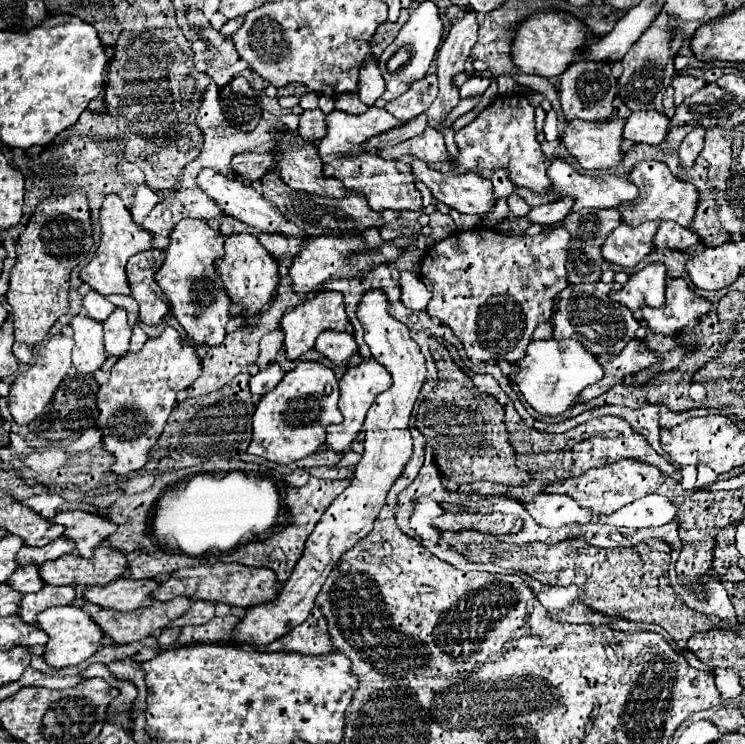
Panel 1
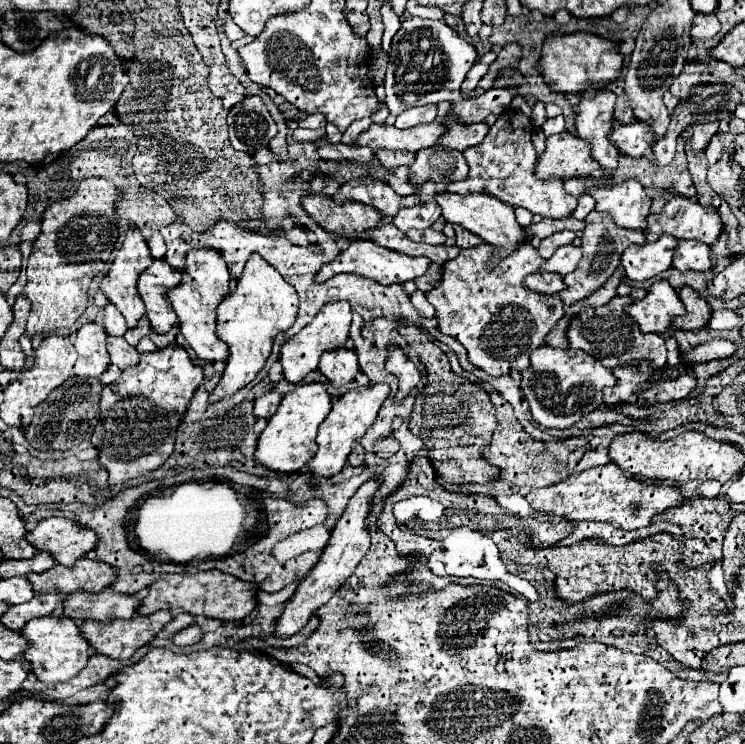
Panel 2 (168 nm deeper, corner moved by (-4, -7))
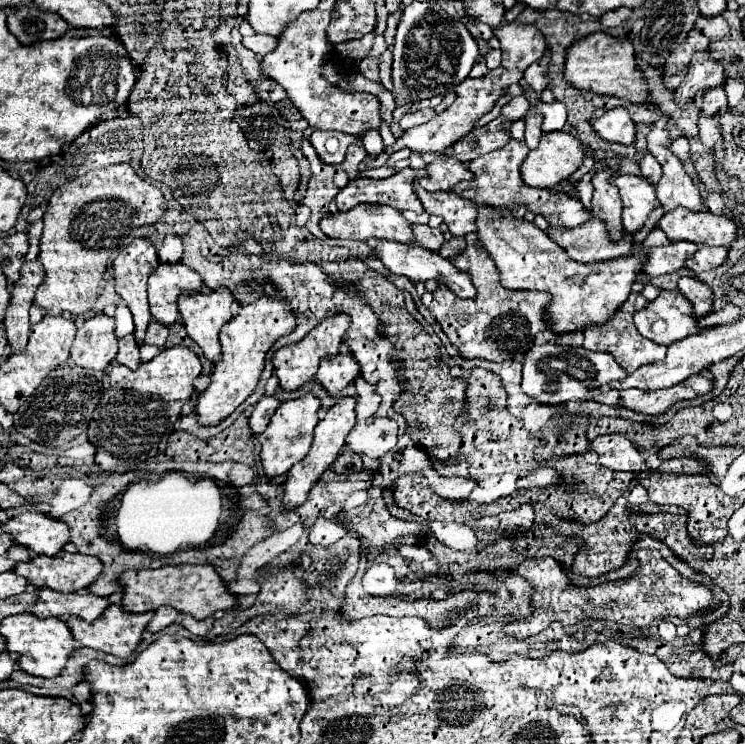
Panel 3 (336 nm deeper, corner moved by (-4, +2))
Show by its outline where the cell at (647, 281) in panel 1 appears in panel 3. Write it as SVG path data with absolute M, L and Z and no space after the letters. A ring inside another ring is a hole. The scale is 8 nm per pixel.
M661 290L661 294L649 302L643 310L633 314L637 330L657 342L657 344L673 344L689 334L697 334L693 306L679 292Z

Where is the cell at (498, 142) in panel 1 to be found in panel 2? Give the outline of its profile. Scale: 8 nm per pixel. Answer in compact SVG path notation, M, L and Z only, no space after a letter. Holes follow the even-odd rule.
M505 111L499 115L497 123L491 127L485 141L477 147L469 147L463 151L467 165L469 165L469 177L465 181L455 181L445 187L449 193L469 195L469 193L485 193L491 197L497 197L499 201L511 205L511 207L525 207L531 213L539 213L547 219L567 219L577 207L577 199L569 195L563 189L561 179L547 179L539 181L533 173L533 167L537 163L537 153L531 143L531 119L527 119L519 111Z

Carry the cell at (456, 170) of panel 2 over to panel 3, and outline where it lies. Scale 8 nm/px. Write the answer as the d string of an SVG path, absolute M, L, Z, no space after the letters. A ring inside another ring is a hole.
M443 156L427 164L427 176L421 178L421 186L427 188L427 192L435 190L451 190L461 180L471 180L473 174L469 168L459 162L455 156Z

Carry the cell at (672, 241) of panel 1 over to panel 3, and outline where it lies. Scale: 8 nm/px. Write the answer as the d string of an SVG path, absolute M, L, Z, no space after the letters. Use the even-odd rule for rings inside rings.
M697 244L697 252L693 258L687 260L687 268L691 268L695 274L701 274L705 270L713 270L727 258L727 248L723 246L709 246L709 244Z

